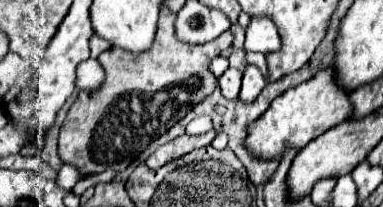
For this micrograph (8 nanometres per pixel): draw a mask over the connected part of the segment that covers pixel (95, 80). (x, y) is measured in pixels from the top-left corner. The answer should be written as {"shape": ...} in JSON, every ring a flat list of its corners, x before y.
{"shape":[[93,58,81,62,77,66,77,80,75,80,75,88,79,92,87,92,87,94,93,94,97,92,97,88,101,88,105,80,105,72,101,68,101,64]]}

